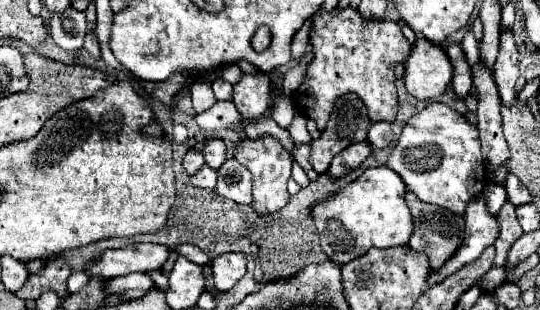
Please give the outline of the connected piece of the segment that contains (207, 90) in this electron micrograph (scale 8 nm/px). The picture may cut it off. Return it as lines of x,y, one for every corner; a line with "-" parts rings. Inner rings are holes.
195,81
191,85
191,99
193,99
193,109
195,109
195,115
207,111
217,99
211,91
211,81

